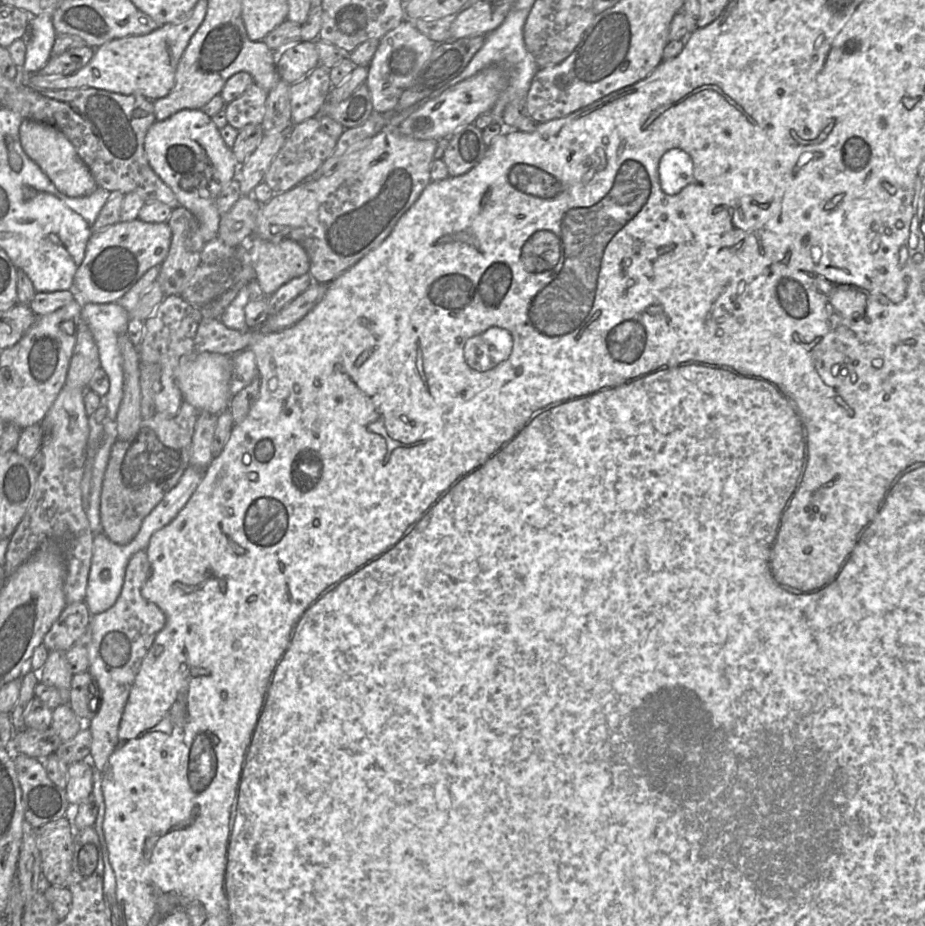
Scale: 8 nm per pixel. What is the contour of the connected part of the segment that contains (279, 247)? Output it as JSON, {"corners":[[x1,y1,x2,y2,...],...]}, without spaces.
{"corners":[[251,237,246,244,255,280,265,296,271,296,285,283,309,272,309,257,294,240,271,242]]}

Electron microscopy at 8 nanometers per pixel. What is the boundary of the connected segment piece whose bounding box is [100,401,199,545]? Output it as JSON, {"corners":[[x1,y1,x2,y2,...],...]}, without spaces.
{"corners":[[183,401,175,417,165,418,155,414,151,418,143,419,132,439,117,439,113,444,102,483,100,501,102,530,112,542,118,545,130,543,139,532,145,517,175,487,190,466,192,438,198,415,199,411,195,407]]}

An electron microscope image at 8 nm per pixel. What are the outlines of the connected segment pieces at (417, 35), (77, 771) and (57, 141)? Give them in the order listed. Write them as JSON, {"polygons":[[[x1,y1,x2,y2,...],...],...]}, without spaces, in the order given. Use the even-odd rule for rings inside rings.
{"polygons":[[[404,19,380,39,379,46,367,66,368,74,365,82,371,95,374,112,385,113,395,109,402,93,412,84,436,45,409,19]],[[89,760,68,765,68,782,65,789,70,805,90,799,93,789,93,768]],[[25,119,19,128,20,143,28,155,52,181,56,188,68,197,84,197,98,187,88,166,77,154,72,143,57,128,34,120]]]}

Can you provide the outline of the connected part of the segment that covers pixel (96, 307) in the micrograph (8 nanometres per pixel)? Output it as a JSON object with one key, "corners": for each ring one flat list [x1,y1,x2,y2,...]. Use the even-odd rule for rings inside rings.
{"corners":[[118,302,99,304,83,303,81,309,81,319,89,327,98,348,100,367,103,369,110,380,108,393,103,398,103,403,107,407,107,417,115,421,118,410,123,398,123,359,118,344,120,335,127,334,127,326,130,320,129,312,126,311]]}

